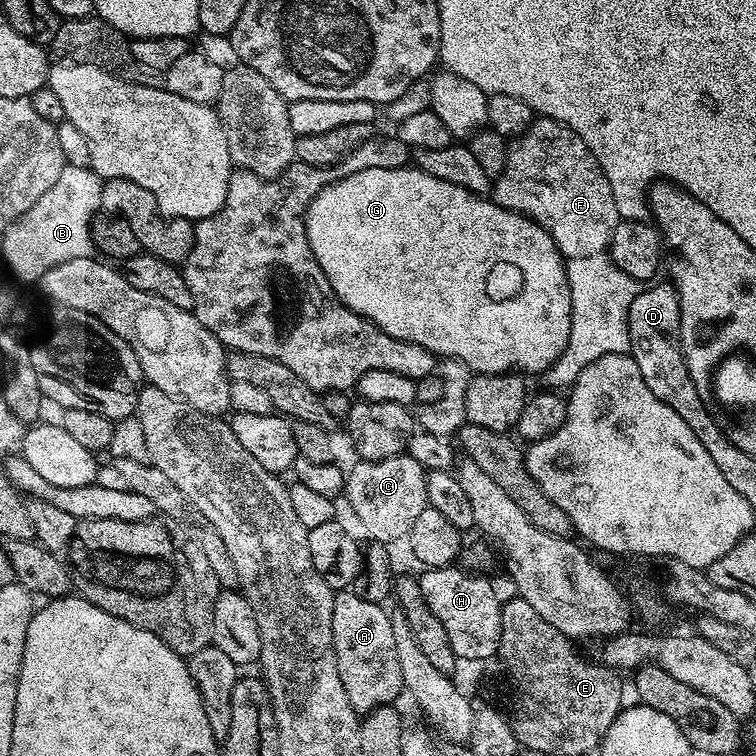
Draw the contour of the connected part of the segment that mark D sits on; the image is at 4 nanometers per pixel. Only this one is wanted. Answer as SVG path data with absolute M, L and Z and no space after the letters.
M671 283L644 286L638 294L629 310L629 334L630 334L630 354L634 362L638 362L638 370L642 370L642 378L646 378L646 386L654 390L654 396L666 402L679 416L690 430L706 446L706 454L714 458L714 466L722 470L724 477L728 476L728 468L734 468L734 452L738 454L740 448L736 445L731 435L716 425L714 417L708 413L705 397L698 394L690 374L686 370L684 361L684 351L678 346L673 346L679 341L680 334L680 299L675 287Z

